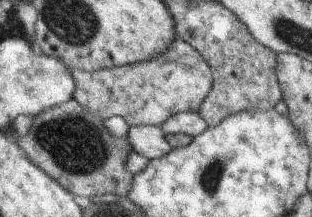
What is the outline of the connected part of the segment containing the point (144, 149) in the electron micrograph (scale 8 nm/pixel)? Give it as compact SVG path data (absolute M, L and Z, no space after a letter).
M132 125L128 128L126 139L129 141L130 148L147 160L161 158L170 150L158 126Z

